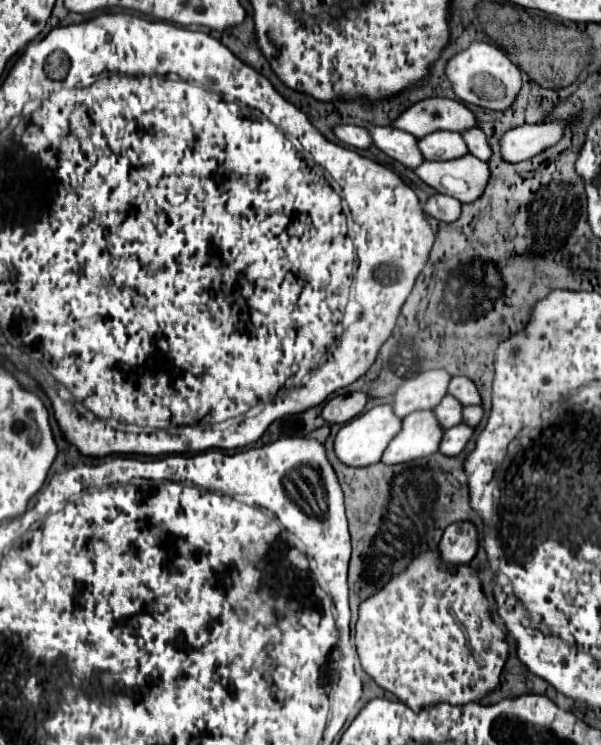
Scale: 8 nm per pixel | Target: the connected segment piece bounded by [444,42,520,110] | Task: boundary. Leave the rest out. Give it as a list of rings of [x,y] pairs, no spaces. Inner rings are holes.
[[[470,42],[470,46],[468,46],[466,50],[456,52],[456,54],[448,60],[444,72],[446,72],[446,76],[448,76],[450,84],[452,84],[454,94],[456,94],[462,102],[466,102],[466,104],[476,104],[476,106],[490,108],[490,110],[506,110],[506,108],[514,102],[514,98],[516,98],[516,94],[518,94],[518,90],[520,90],[520,70],[508,60],[508,56],[506,56],[500,48],[496,48],[496,46],[492,46],[492,44],[486,44],[486,42]],[[476,74],[490,74],[492,78],[496,78],[496,80],[504,86],[504,96],[502,96],[502,98],[494,98],[494,100],[478,98],[478,96],[472,92],[472,88],[470,88],[470,78],[476,76]]]

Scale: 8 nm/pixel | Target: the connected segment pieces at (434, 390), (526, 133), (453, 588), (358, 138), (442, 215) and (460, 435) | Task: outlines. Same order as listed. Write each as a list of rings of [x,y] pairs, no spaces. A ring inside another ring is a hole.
[[[426,370],[404,378],[394,392],[394,414],[404,418],[414,410],[432,410],[444,398],[450,378],[446,370]]]
[[[544,122],[544,124],[522,124],[504,132],[498,140],[500,156],[506,162],[522,162],[544,148],[556,144],[562,136],[562,122]]]
[[[426,552],[402,574],[394,576],[390,584],[360,604],[356,648],[362,668],[414,712],[436,702],[466,704],[480,700],[498,686],[498,676],[508,656],[508,642],[502,628],[490,620],[488,600],[482,590],[478,590],[476,582],[480,580],[470,566],[460,566],[456,574],[448,574],[438,568],[438,552]]]
[[[334,126],[332,128],[334,136],[338,140],[342,140],[344,144],[348,146],[354,146],[354,148],[368,148],[372,142],[370,142],[370,136],[364,128],[358,128],[358,126]]]
[[[434,194],[424,202],[424,212],[442,222],[454,222],[460,216],[460,202],[446,194]]]
[[[466,424],[452,426],[450,430],[444,432],[438,452],[446,454],[446,456],[456,456],[456,454],[460,454],[464,450],[466,442],[470,440],[470,436],[472,436],[472,428],[470,426],[466,426]]]

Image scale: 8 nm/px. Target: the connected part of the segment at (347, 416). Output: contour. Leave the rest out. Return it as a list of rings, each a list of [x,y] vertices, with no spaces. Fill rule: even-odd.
[[[354,392],[354,394],[346,394],[346,396],[334,396],[322,408],[322,418],[326,420],[326,424],[350,422],[354,416],[358,416],[364,410],[366,400],[368,398],[362,392]]]

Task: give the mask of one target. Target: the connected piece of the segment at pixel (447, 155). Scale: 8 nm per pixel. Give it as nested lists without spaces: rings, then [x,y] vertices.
[[[438,130],[418,140],[418,150],[426,160],[452,160],[468,154],[464,140],[458,132]]]

